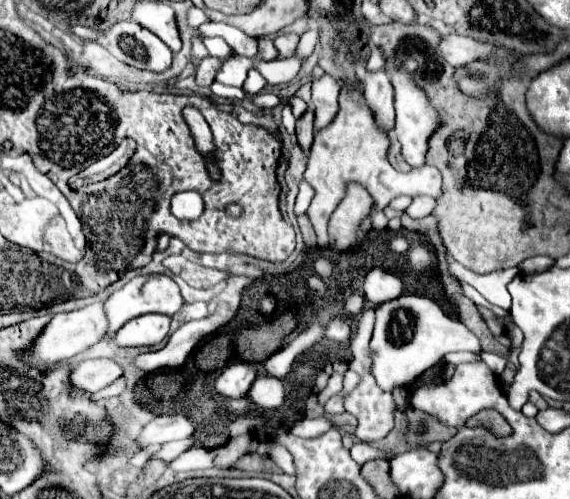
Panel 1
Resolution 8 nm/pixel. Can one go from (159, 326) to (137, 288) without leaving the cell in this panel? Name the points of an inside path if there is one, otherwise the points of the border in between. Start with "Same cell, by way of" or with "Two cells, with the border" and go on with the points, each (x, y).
Two cells, with the border (114, 336), (127, 321), (131, 321), (135, 317), (153, 313), (171, 317)

